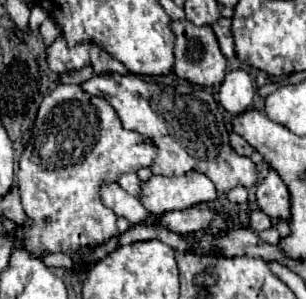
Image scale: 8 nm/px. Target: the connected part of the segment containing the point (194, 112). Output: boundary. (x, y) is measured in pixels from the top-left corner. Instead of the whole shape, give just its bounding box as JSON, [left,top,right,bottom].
[82,73,256,193]

